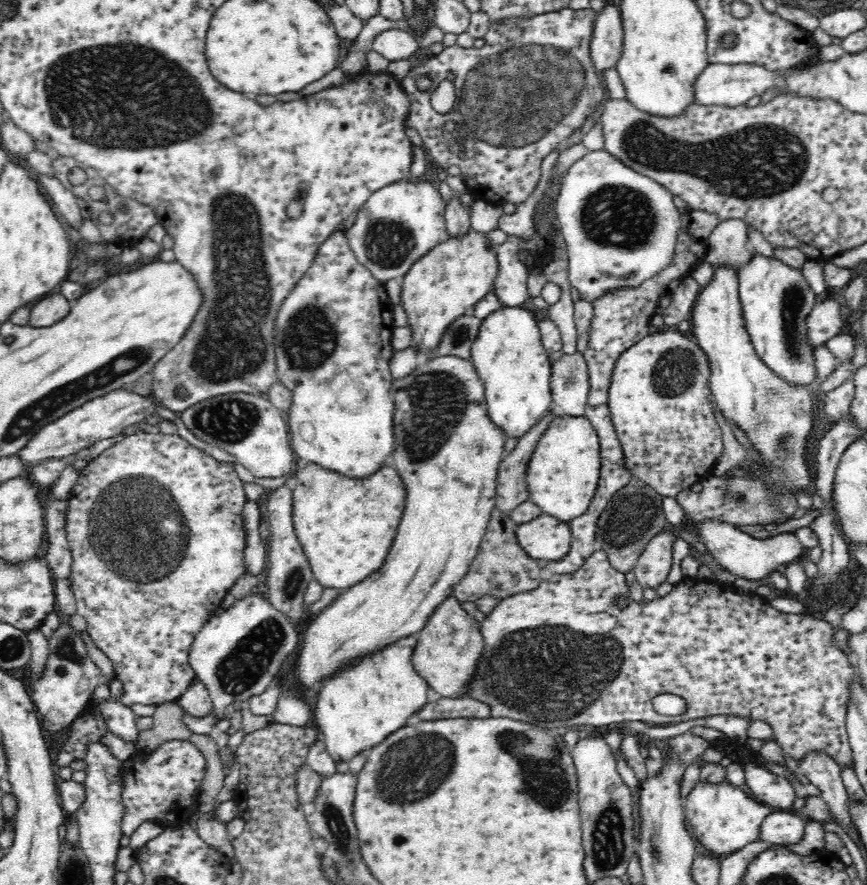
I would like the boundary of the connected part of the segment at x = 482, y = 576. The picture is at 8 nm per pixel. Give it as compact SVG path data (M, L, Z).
M495 506L491 510L478 554L474 557L468 572L455 586L453 597L460 602L476 602L484 594L492 594L502 600L512 594L538 588L538 584L543 581L541 568L538 567L537 560L528 556L520 546L514 530L516 526L509 517L509 513Z

